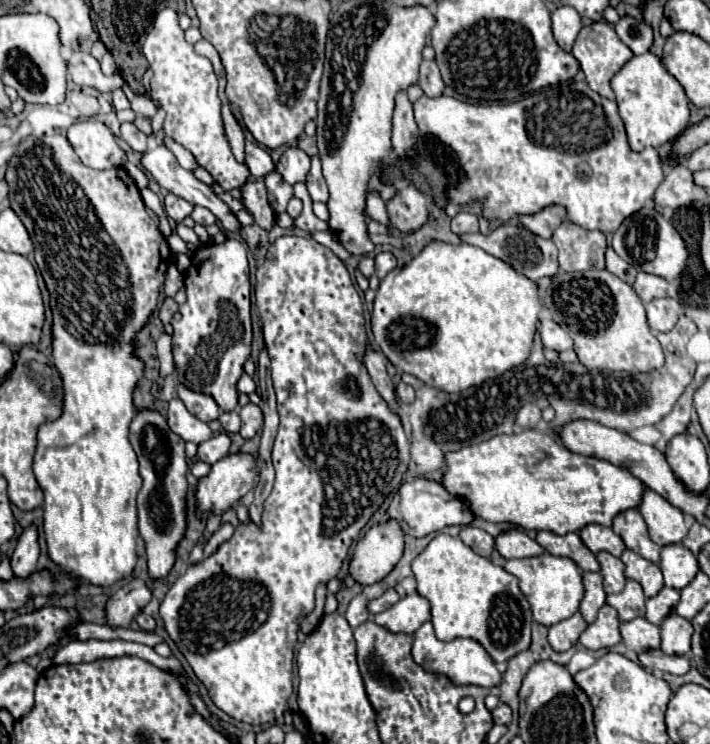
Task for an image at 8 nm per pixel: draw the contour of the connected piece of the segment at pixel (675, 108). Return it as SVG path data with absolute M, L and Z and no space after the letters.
M654 53L634 55L612 77L612 89L616 93L616 103L626 125L632 151L642 151L644 147L660 147L672 141L688 125L688 97L682 85L664 69L662 61Z

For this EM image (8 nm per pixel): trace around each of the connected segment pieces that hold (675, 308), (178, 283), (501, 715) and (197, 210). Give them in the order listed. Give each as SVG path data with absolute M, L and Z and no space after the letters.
M654 299L646 303L648 325L654 331L670 331L678 321L680 303L676 299Z
M168 265L168 271L166 271L166 281L164 281L164 293L168 297L174 297L178 293L178 289L182 287L182 273L176 271L176 265Z
M500 703L494 711L492 711L492 717L494 717L494 723L498 725L508 725L510 719L512 719L512 711L506 703Z
M196 205L196 207L194 207L194 211L192 211L192 215L190 215L190 217L192 217L196 223L204 225L204 227L208 227L208 225L216 223L214 213L212 213L210 209L206 209L206 207L200 207L200 205Z

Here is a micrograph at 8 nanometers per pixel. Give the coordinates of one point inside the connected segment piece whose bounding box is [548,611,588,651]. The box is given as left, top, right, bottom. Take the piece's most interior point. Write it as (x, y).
(563, 635)

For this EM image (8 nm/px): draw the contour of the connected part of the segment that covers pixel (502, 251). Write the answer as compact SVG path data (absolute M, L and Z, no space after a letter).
M500 225L498 229L490 231L488 235L458 235L462 243L470 243L476 245L484 251L488 251L490 255L506 261L508 265L514 265L514 269L518 269L522 275L530 277L532 281L538 281L540 277L552 277L558 273L558 249L550 239L542 239L534 233L530 233L524 227L514 227L514 225Z

